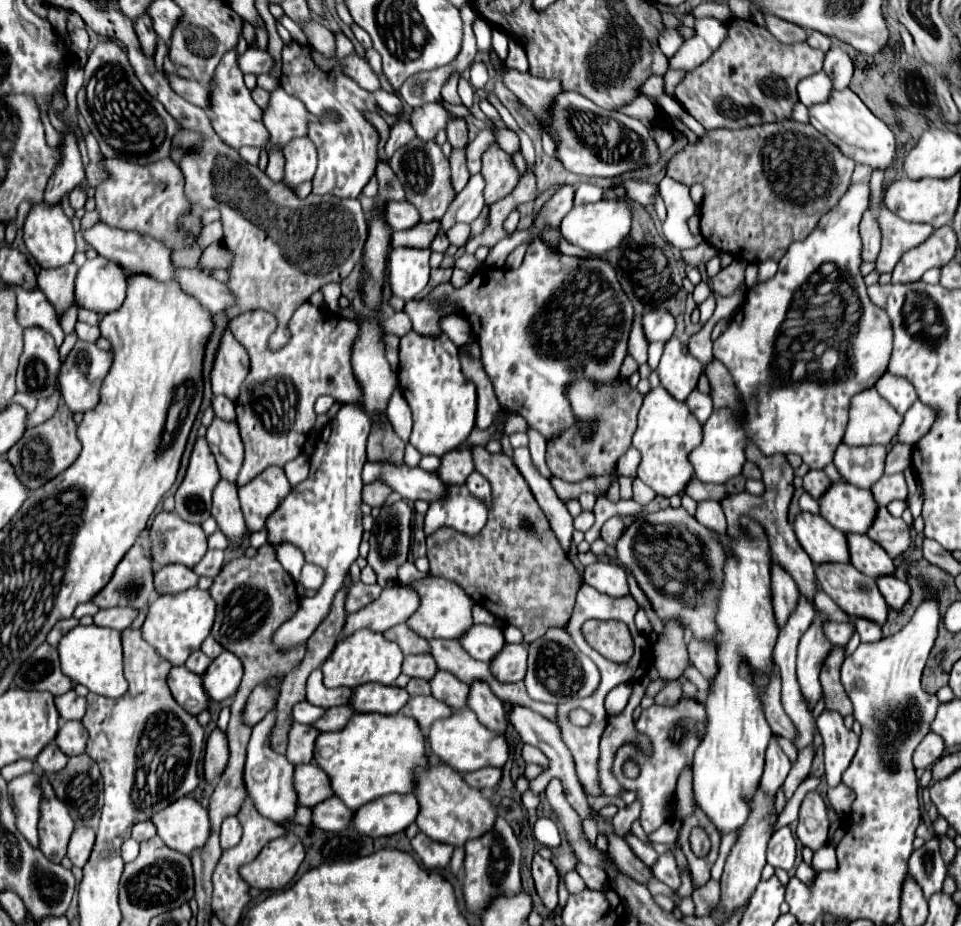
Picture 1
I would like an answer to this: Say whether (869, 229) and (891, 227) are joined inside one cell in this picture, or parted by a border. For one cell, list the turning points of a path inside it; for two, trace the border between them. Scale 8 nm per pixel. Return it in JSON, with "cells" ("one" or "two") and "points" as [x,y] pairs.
{"cells":"two","points":[[876,212],[877,219],[882,231],[881,252],[876,261]]}

